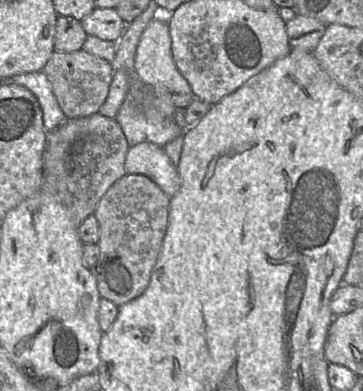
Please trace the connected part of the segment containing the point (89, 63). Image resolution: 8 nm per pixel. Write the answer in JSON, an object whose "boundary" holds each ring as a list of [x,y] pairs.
{"boundary":[[[81,49],[70,53],[53,51],[42,71],[51,83],[53,94],[65,117],[76,119],[99,111],[107,97],[115,69],[111,63]]]}

